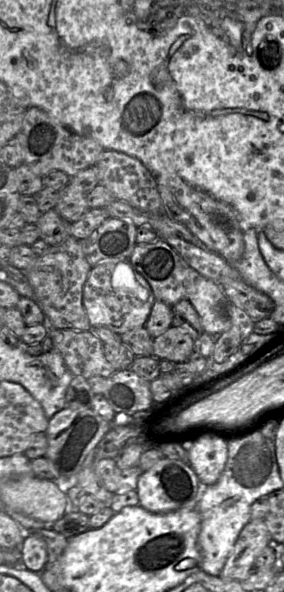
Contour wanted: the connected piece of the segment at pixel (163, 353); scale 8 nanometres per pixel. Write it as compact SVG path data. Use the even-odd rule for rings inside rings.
M170 327L153 340L153 357L174 363L186 362L194 352L194 340L178 328Z

